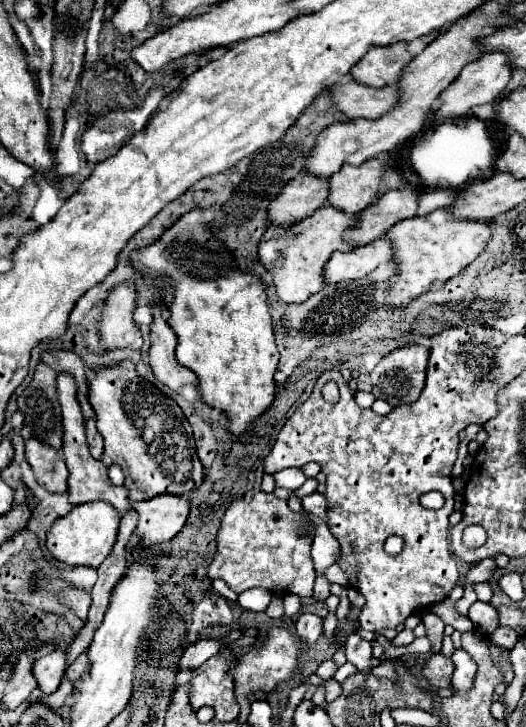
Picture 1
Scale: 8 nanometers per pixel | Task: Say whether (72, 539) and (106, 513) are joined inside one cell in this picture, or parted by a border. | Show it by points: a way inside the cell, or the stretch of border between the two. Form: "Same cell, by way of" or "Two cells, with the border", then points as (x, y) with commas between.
Same cell, by way of (88, 521)

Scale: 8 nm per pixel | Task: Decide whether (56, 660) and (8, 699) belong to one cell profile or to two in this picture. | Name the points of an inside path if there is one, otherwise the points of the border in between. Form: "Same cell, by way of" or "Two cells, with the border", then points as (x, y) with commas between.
Two cells, with the border (37, 691), (38, 683), (37, 679), (35, 679), (35, 675), (33, 675), (33, 663), (35, 663), (35, 661), (39, 657)

